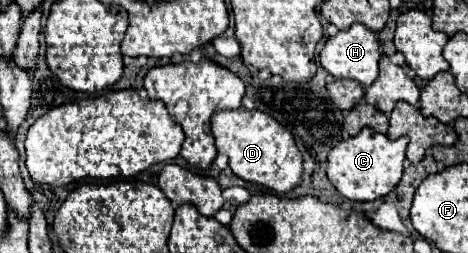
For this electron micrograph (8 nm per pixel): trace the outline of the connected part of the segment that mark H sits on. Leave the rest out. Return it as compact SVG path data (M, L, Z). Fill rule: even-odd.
M356 22L348 30L338 32L336 36L328 38L328 42L326 42L326 46L324 46L322 54L320 54L320 64L334 78L350 78L350 80L360 82L364 88L368 88L378 78L378 62L380 62L380 58L382 58L382 50L380 50L378 36L372 30L368 30L366 26Z

